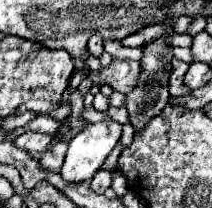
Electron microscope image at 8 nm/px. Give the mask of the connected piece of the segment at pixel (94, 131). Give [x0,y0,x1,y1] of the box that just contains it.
[60,121,122,183]

